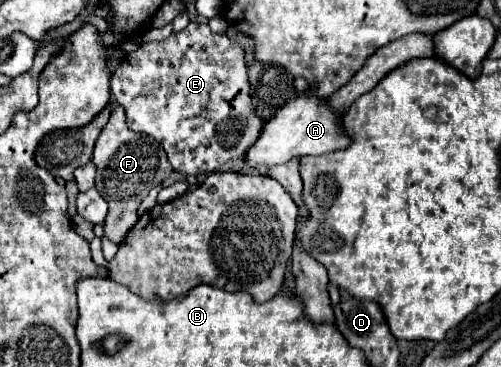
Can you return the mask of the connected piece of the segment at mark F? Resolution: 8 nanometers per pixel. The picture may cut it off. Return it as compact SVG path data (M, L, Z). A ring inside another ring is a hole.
M122 107L112 109L110 121L102 129L100 137L96 139L96 149L94 149L92 161L96 165L96 189L108 201L108 205L110 205L108 211L112 211L110 215L116 215L116 217L106 219L104 233L112 241L120 243L126 237L126 233L136 225L136 221L138 221L136 211L138 211L138 205L142 203L142 199L148 195L148 191L156 183L162 183L170 177L172 167L168 163L166 151L160 147L160 143L156 139L150 139L144 133L134 133L128 129Z

